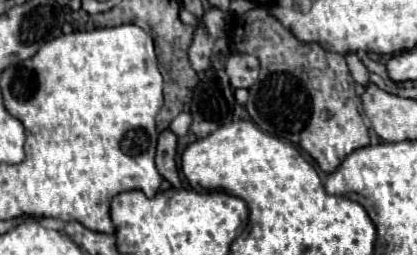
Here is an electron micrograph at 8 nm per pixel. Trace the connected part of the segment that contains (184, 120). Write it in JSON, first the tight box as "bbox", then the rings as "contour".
{"bbox":[170,111,190,137],"contour":[[[182,111],[182,113],[170,123],[170,131],[176,133],[178,137],[184,137],[184,135],[188,133],[188,129],[190,129],[190,113]]]}

